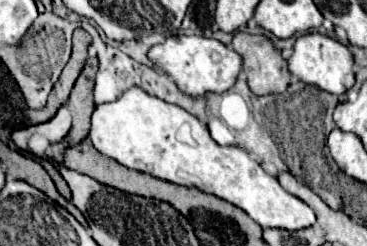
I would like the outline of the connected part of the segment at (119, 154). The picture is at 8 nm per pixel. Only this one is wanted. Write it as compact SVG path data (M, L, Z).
M130 88L126 90L116 102L100 104L96 106L92 114L92 128L90 128L90 140L92 144L106 156L118 160L126 168L152 174L156 178L182 184L182 186L194 186L206 194L214 194L238 208L242 208L254 222L258 222L262 228L280 228L280 230L302 230L314 224L314 212L310 206L306 206L300 198L288 194L280 182L274 176L268 176L262 166L248 156L242 148L224 148L216 144L208 132L208 128L190 112L186 112L180 106L168 104L156 96L146 94L142 88Z

